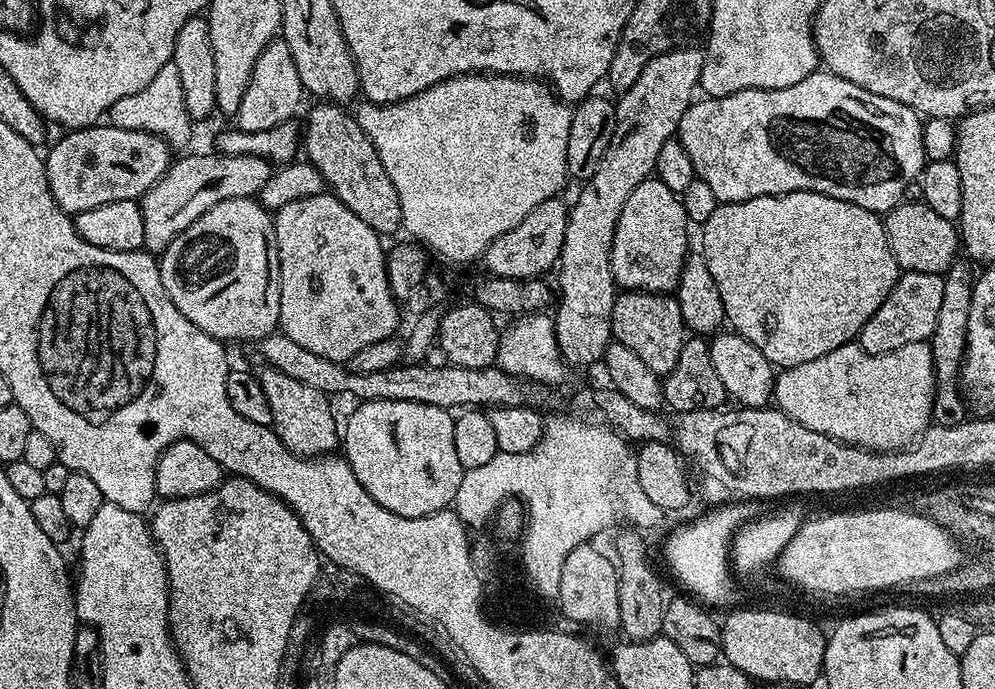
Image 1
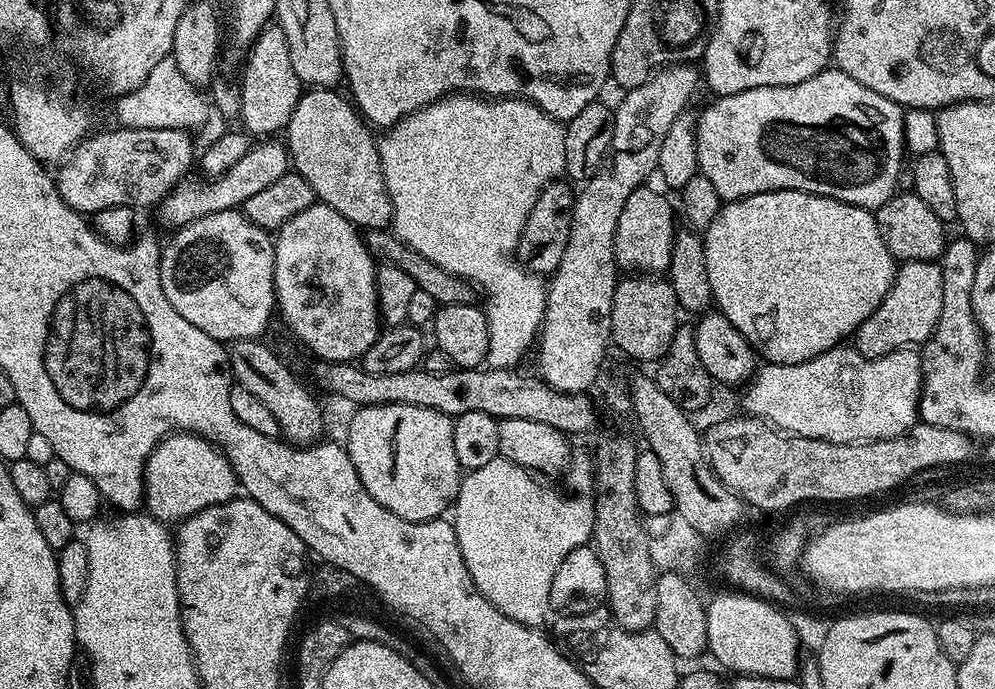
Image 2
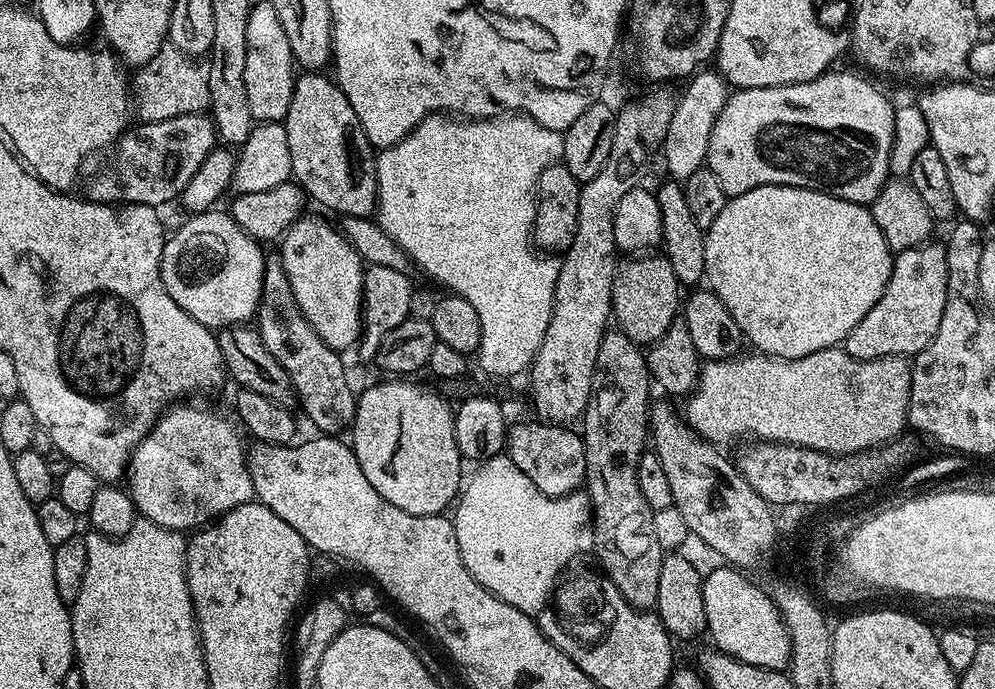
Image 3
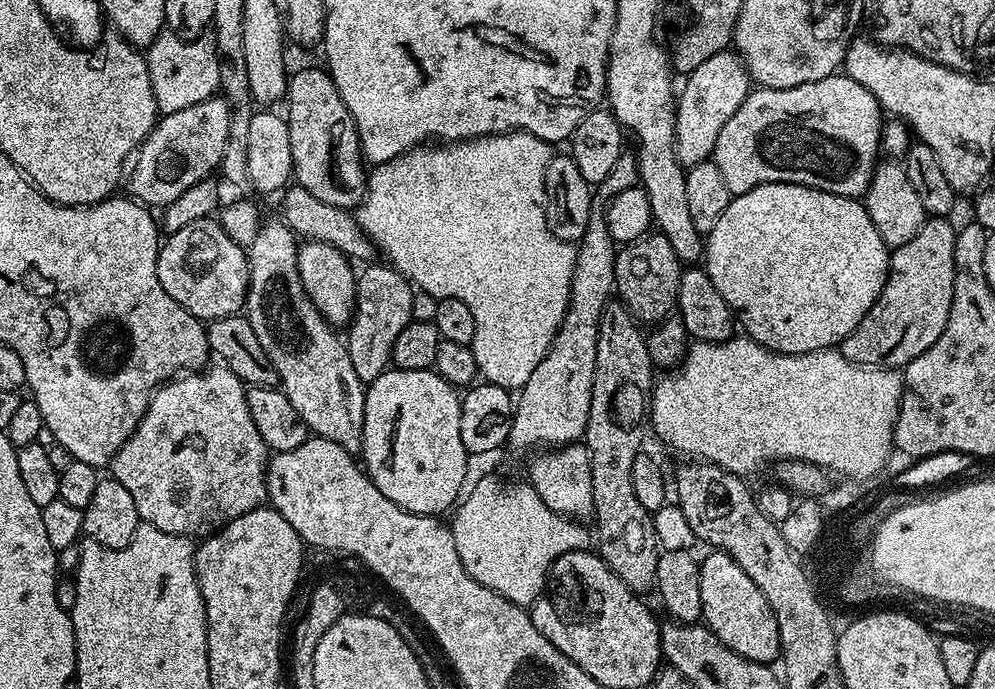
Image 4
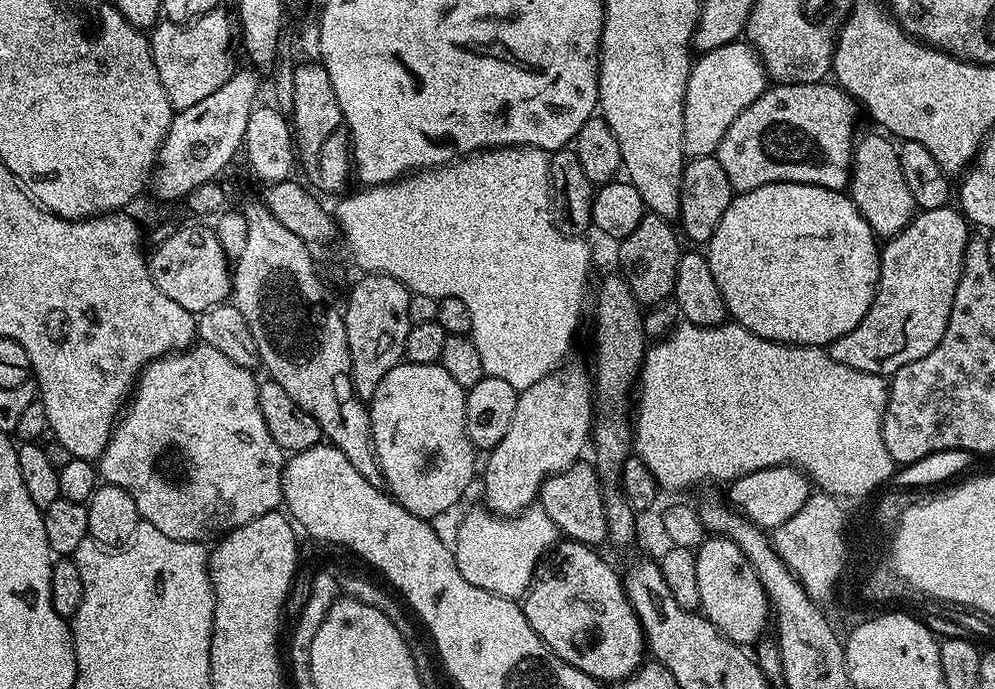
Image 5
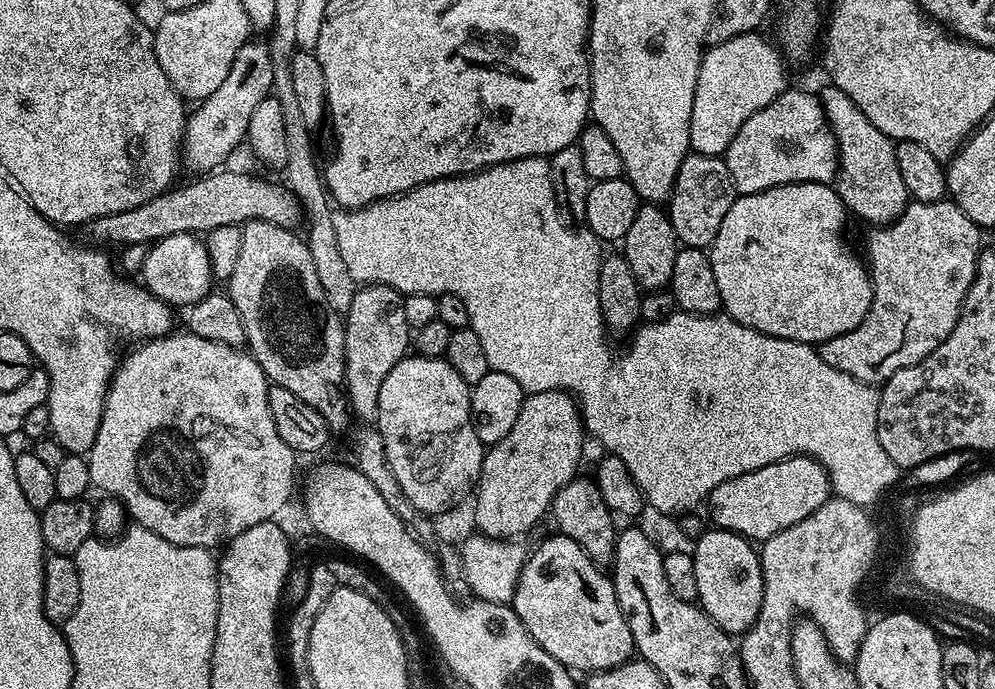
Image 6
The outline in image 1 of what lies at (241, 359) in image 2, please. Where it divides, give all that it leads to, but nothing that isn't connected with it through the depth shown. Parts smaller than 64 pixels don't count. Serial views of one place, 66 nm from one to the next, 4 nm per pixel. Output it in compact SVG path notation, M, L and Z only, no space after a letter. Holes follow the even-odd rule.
M261 363L259 365L260 369L255 369L254 375L257 382L262 386L262 394L266 394L266 402L270 402L270 410L272 411L272 422L270 427L278 434L278 438L286 445L290 451L292 451L295 456L302 456L305 458L315 458L317 456L327 456L329 454L335 453L337 451L338 445L342 440L342 432L338 427L338 420L336 424L336 416L332 413L332 408L328 403L330 403L329 397L325 393L314 390L314 386L306 386L303 382L298 382L298 378L286 378L286 374L282 374L277 368L271 368L268 364Z

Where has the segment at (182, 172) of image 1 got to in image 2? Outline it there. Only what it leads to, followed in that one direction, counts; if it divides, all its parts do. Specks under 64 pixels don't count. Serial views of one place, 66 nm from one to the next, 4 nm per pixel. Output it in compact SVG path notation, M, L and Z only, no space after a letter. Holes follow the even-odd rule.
M264 138L253 143L252 148L230 170L225 176L212 178L185 178L172 187L172 191L160 201L158 211L160 220L171 230L185 228L190 222L198 218L206 218L206 214L214 214L222 210L231 208L239 209L246 202L246 198L251 198L253 194L259 194L266 186L273 182L278 182L282 174L290 171L290 157L287 147L283 143L279 144L279 139Z

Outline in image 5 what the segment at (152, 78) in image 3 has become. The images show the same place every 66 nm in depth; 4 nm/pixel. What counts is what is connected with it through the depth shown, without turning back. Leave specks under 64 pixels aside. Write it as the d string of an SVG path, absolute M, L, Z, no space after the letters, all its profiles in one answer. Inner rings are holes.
M214 7L186 24L175 24L174 21L164 18L151 29L154 66L158 66L158 78L162 78L162 87L166 89L173 109L195 106L202 102L202 98L214 94L214 90L218 90L218 86L222 86L232 76L234 20L222 8Z

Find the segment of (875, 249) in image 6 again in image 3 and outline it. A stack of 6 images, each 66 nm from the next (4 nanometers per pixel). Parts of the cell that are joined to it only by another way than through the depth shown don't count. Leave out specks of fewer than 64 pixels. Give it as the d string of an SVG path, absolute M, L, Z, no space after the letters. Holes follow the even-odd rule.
M929 242L902 250L895 253L890 282L886 282L882 298L878 298L870 314L850 330L842 347L859 360L884 360L887 356L911 358L938 334L942 310L946 310L946 250L943 243Z

